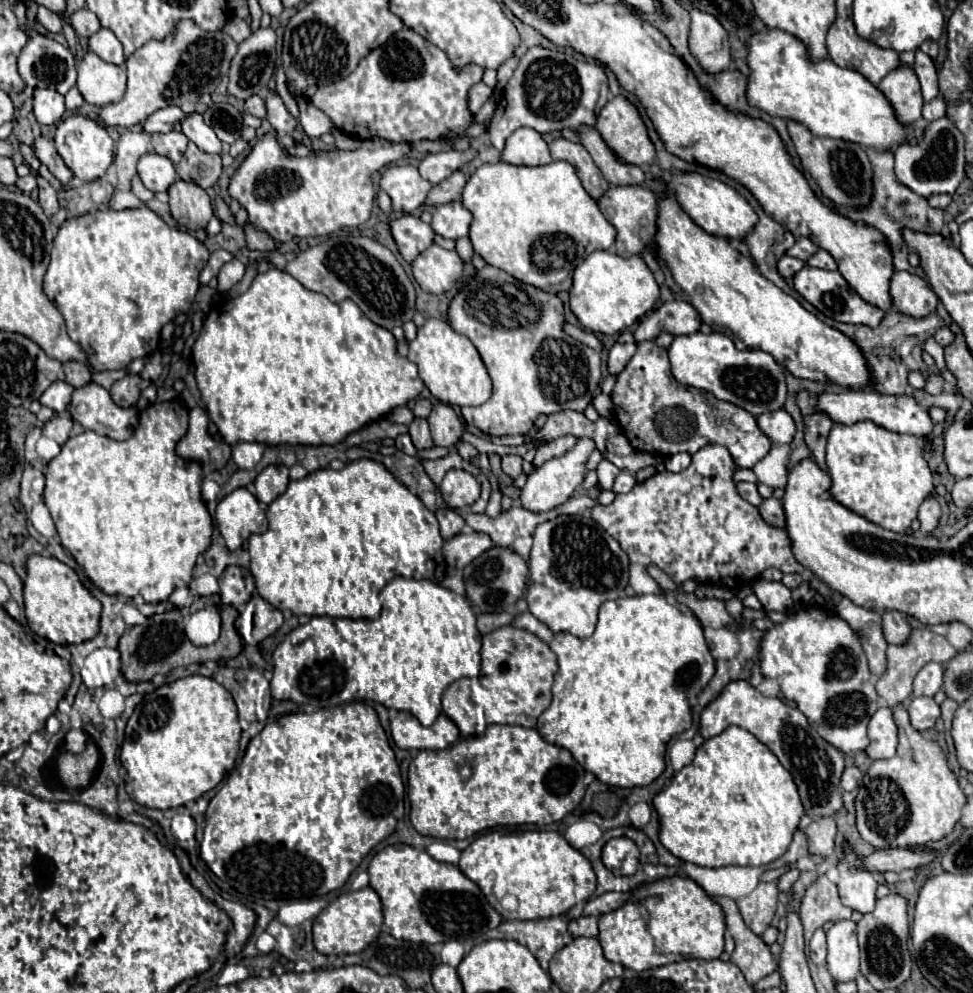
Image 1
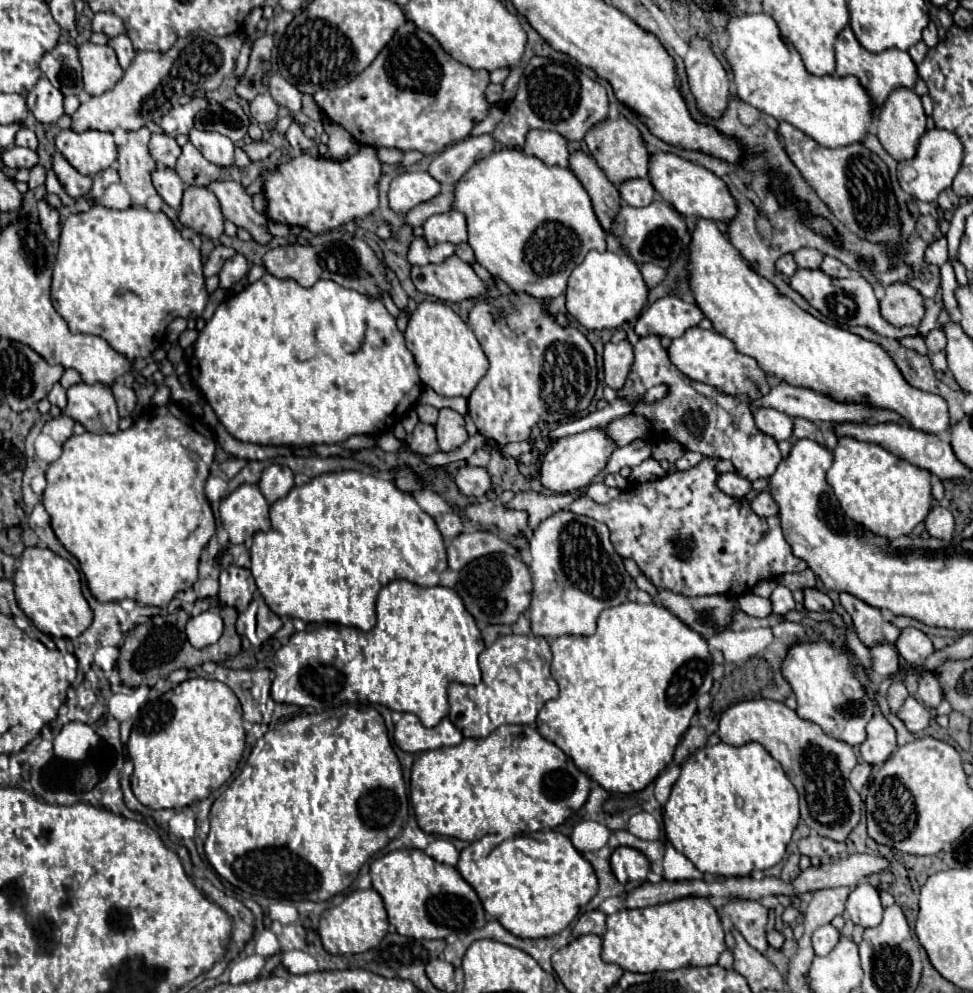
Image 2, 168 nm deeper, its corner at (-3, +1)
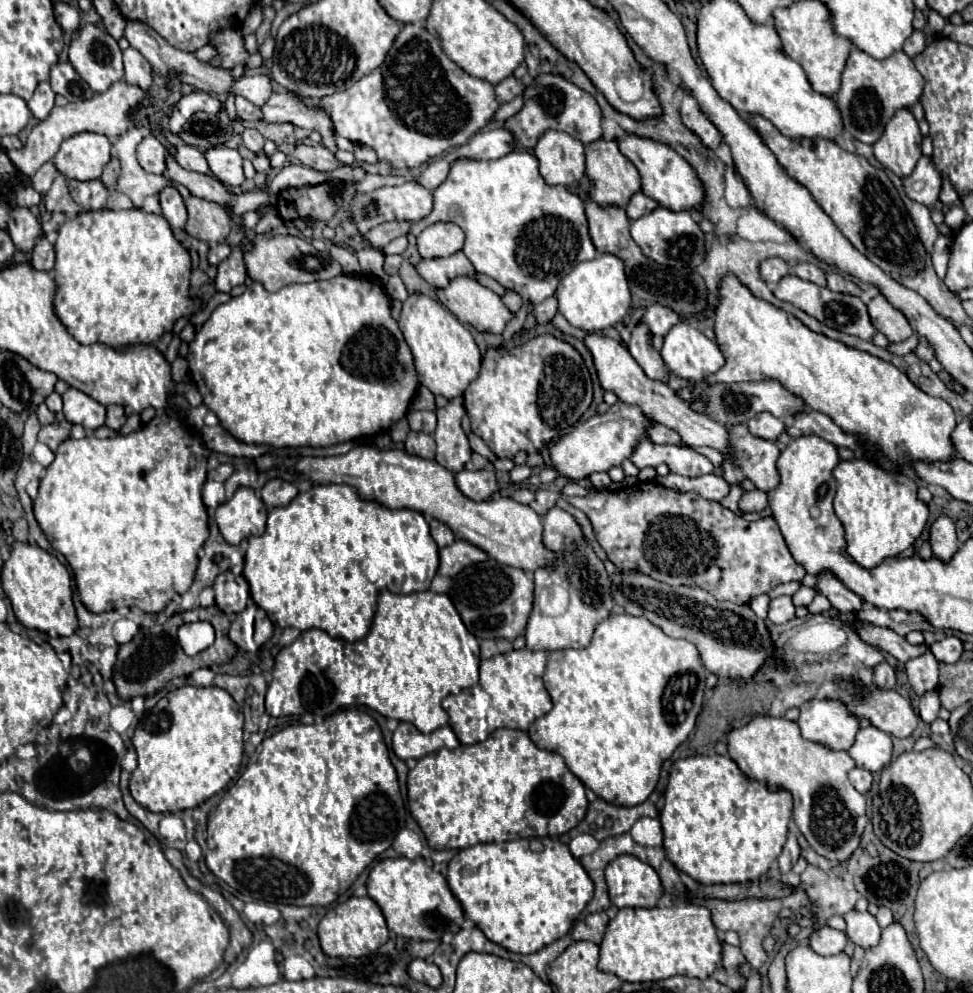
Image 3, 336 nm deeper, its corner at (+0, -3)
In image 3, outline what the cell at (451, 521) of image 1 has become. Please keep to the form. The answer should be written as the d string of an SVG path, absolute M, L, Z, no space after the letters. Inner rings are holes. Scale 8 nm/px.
M431 520L431 522L429 522L429 526L431 526L431 536L433 536L433 540L437 542L437 546L439 546L439 548L449 546L449 544L453 544L453 542L455 542L451 528L449 528L449 526L445 526L443 522L439 522L439 520Z

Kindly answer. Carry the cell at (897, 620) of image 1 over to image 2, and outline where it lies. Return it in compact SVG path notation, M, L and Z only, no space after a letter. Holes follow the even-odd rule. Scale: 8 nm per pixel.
M904 628L896 642L896 648L900 656L912 666L922 666L924 660L934 652L930 638L916 628Z

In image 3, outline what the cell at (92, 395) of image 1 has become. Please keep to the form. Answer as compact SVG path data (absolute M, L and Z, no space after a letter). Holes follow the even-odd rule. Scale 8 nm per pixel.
M69 388L63 394L63 414L71 424L81 424L87 432L93 432L105 426L107 408L81 390Z

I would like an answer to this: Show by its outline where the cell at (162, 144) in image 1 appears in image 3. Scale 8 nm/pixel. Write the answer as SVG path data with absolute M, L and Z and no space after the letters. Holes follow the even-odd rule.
M153 134L143 138L141 144L137 146L137 160L151 174L163 174L165 172L165 168L167 168L165 156L167 156L165 146Z

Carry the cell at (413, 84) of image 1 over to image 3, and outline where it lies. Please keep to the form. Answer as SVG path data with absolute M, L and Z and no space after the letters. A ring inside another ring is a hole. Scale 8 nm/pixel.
M405 24L379 68L363 76L349 90L319 98L317 106L323 108L333 120L337 136L347 138L353 144L373 148L379 160L389 162L395 170L403 170L421 166L431 158L469 142L475 132L489 124L499 108L499 102L493 96L493 86L487 80L479 80L463 72L441 50L439 40L431 36L421 24Z

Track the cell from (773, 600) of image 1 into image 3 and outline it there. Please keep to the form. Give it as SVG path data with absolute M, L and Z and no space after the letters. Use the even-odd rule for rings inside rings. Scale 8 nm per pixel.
M779 596L769 602L769 620L773 624L785 624L795 618L795 606L791 596Z

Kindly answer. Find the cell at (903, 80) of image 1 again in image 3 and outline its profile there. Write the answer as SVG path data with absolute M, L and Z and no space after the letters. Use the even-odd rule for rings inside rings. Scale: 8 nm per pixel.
M901 108L887 122L881 138L873 144L875 158L899 178L913 172L921 158L921 132L909 108Z

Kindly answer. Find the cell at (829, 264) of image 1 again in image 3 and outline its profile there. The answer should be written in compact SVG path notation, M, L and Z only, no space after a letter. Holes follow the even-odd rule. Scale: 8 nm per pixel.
M829 272L827 274L827 288L833 290L833 292L845 292L845 294L861 296L859 286L851 278L847 278L843 274L837 274L837 272Z

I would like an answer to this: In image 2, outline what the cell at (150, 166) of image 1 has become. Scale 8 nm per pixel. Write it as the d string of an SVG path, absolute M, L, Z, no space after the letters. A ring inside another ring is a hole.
M156 170L152 174L152 182L156 192L164 198L164 202L174 208L180 210L180 202L182 202L182 194L186 190L186 184L178 178L178 174L174 170Z

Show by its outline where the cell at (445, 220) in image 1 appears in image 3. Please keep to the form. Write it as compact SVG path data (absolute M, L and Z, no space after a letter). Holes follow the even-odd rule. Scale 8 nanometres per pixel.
M435 222L417 236L417 248L423 258L451 256L463 248L465 234L453 222Z

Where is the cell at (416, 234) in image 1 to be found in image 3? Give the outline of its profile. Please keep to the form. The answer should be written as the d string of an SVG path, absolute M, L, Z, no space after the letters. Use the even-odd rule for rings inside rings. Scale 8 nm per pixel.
M455 252L447 258L431 258L431 260L421 260L415 264L417 274L429 282L431 286L443 288L451 278L455 276L471 276L475 274L473 264L467 260L463 252Z

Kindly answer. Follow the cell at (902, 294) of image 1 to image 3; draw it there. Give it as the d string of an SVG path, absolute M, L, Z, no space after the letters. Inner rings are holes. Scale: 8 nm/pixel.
M883 294L875 296L869 304L869 316L873 326L883 332L891 342L903 342L905 338L909 338L915 330L911 328L909 320L905 318L905 314L901 310L897 310L893 304L887 302L887 298Z

